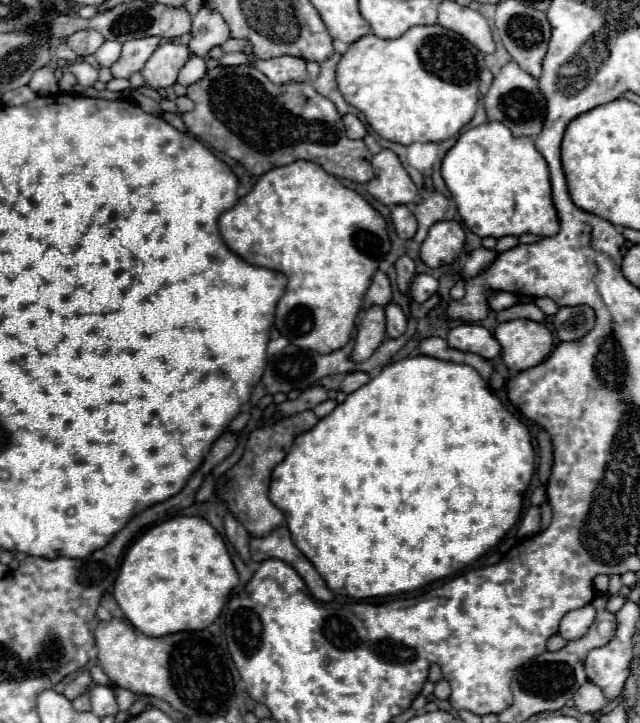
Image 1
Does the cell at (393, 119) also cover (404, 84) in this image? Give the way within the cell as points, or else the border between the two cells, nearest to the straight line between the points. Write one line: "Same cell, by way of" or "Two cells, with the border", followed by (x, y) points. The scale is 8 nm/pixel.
Same cell, by way of (390, 107), (390, 95)

